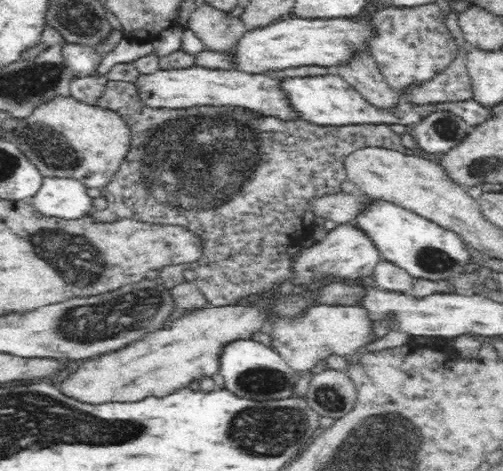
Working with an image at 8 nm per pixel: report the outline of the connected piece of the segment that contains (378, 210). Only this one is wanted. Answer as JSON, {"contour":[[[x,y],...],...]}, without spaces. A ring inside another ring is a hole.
{"contour":[[[370,200],[350,224],[371,241],[387,263],[404,269],[413,278],[453,280],[473,261],[459,233],[440,227],[436,222],[389,201]]]}

